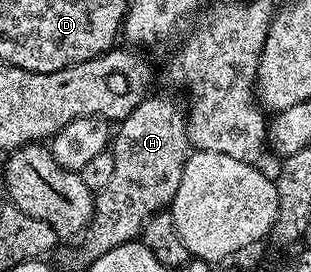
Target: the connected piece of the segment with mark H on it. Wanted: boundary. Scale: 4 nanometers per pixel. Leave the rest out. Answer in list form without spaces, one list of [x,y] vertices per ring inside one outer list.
[[[148,94],[147,98],[143,99],[137,105],[137,109],[133,109],[133,113],[129,113],[129,117],[125,117],[119,124],[119,132],[114,132],[113,142],[110,144],[109,150],[113,153],[113,161],[117,166],[113,168],[113,178],[106,183],[105,189],[101,189],[95,195],[95,217],[93,220],[93,232],[99,239],[107,238],[114,240],[115,243],[130,243],[138,240],[143,233],[143,227],[148,223],[153,216],[159,211],[166,211],[170,208],[173,197],[177,193],[177,185],[181,185],[181,173],[185,169],[185,161],[189,154],[189,144],[187,141],[187,116],[185,114],[184,104],[179,104],[177,100],[170,99],[167,95]]]

